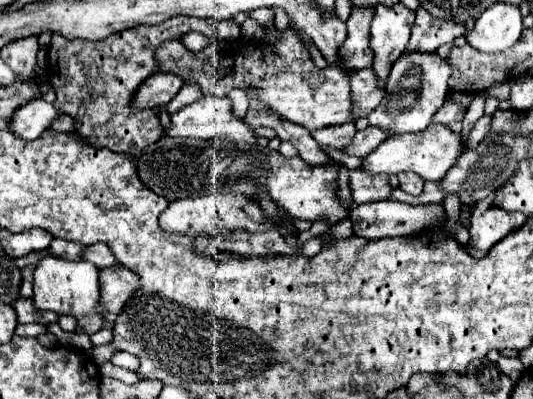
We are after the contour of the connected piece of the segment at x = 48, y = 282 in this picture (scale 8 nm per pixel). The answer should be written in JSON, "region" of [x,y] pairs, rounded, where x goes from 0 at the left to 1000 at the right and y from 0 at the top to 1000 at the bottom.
{"region":[[[79,642],[68,677],[64,677],[64,742],[60,757],[71,777],[98,777],[105,787],[139,792],[146,817],[154,817],[158,837],[176,837],[191,827],[195,797],[180,782],[180,762],[188,747],[188,707],[184,707],[184,672],[173,657],[158,652],[116,652],[105,642]]]}

